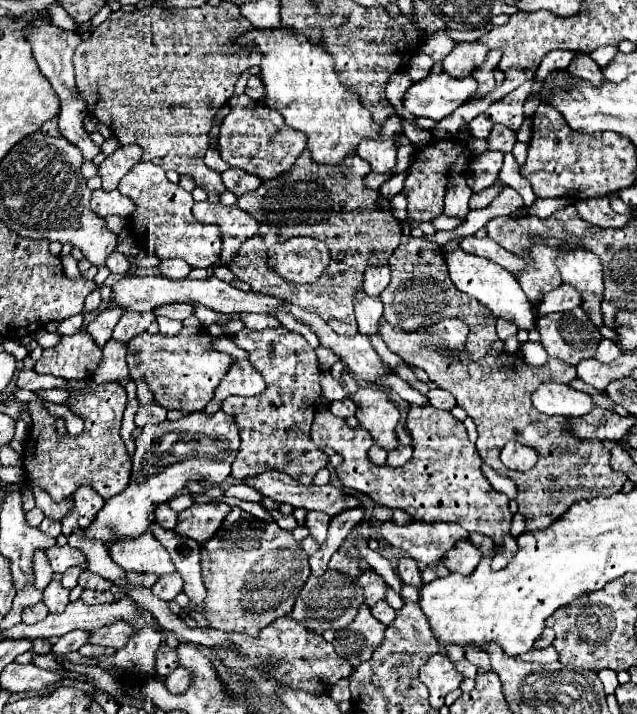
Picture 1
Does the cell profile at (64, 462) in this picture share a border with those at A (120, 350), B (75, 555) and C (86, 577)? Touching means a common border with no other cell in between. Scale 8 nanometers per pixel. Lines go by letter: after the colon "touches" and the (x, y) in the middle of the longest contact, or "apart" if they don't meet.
A: touches (106, 383)
B: apart
C: apart

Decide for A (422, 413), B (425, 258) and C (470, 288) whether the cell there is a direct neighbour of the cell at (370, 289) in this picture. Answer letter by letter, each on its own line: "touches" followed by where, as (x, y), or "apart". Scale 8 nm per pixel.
A: apart
B: touches (389, 281)
C: apart

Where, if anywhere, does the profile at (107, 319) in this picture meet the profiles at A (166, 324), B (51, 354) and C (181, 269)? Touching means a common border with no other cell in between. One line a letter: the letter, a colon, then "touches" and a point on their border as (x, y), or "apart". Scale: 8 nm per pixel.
A: apart
B: touches (93, 339)
C: apart

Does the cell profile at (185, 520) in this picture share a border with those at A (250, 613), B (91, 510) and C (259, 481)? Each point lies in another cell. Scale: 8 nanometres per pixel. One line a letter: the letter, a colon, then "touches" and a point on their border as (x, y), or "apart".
A: touches (213, 534)
B: apart
C: apart

